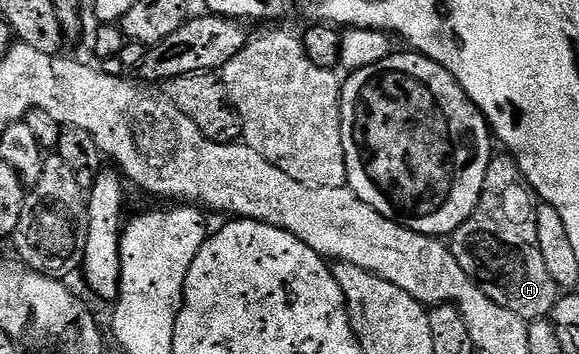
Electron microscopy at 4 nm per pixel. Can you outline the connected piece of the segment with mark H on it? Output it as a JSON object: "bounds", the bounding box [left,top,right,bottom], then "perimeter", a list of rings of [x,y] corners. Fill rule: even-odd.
{"bounds":[448,152,560,323],"perimeter":[[[505,152],[495,153],[488,164],[484,188],[472,216],[449,235],[448,245],[456,264],[468,272],[488,300],[516,312],[527,323],[549,318],[560,289],[552,280],[537,235],[536,195],[520,172],[518,161]]]}

